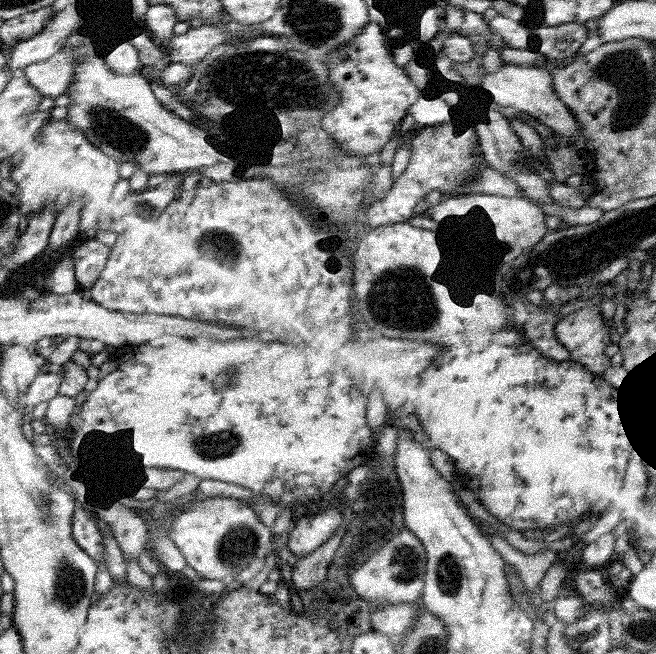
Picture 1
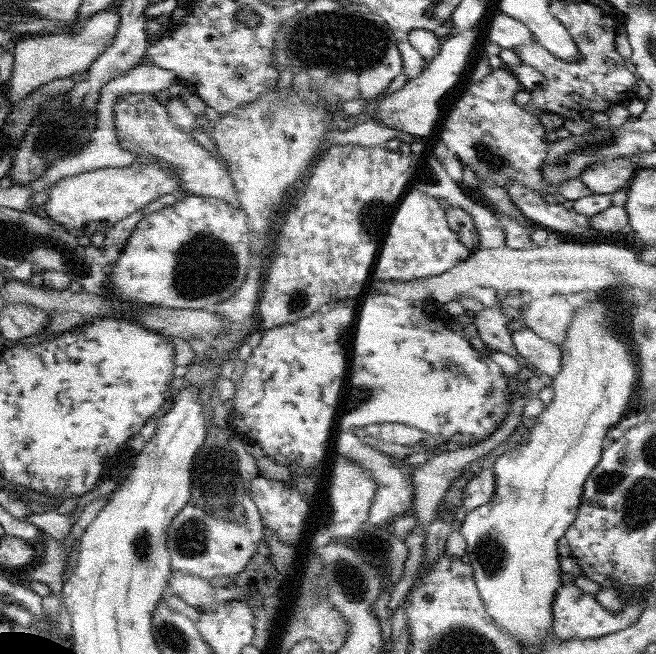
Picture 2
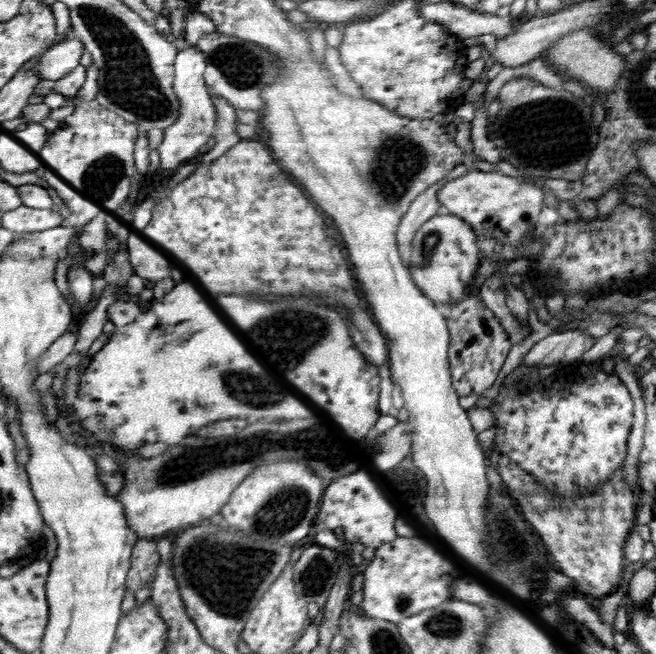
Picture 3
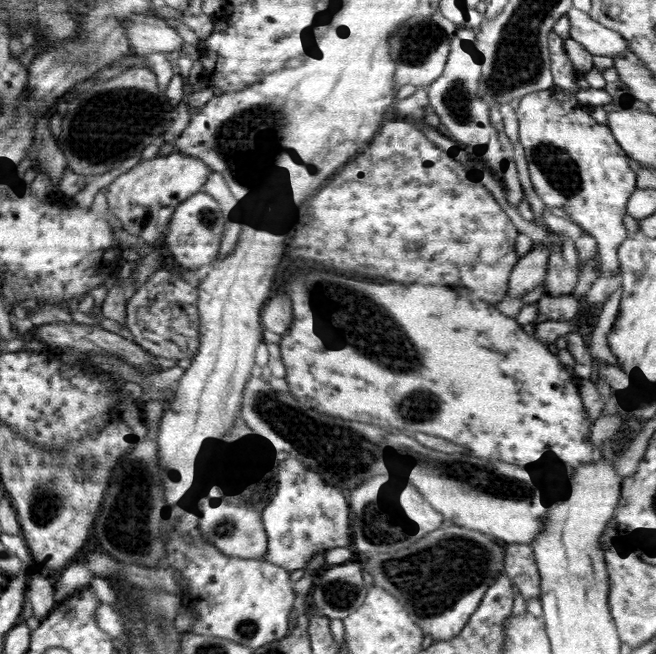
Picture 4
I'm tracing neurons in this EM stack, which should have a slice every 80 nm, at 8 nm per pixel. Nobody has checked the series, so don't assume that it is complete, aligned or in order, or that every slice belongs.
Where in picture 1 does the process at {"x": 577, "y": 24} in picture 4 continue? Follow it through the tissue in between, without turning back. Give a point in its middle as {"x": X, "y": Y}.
{"x": 52, "y": 77}

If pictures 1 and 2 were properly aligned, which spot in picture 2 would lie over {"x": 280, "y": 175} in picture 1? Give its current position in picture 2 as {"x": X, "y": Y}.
{"x": 318, "y": 140}

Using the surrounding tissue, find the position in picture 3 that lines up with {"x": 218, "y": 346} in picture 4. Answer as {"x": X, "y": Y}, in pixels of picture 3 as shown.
{"x": 433, "y": 387}

